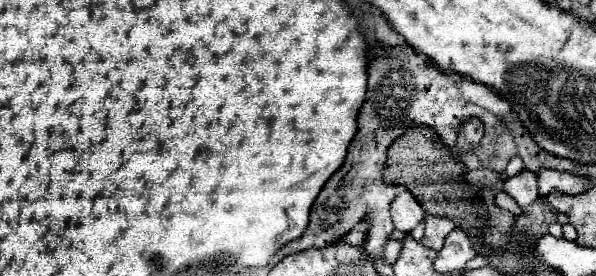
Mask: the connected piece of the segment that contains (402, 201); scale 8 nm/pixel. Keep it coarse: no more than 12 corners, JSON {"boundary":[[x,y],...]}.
{"boundary":[[408,190],[394,198],[394,228],[410,234],[424,220],[420,202]]}

